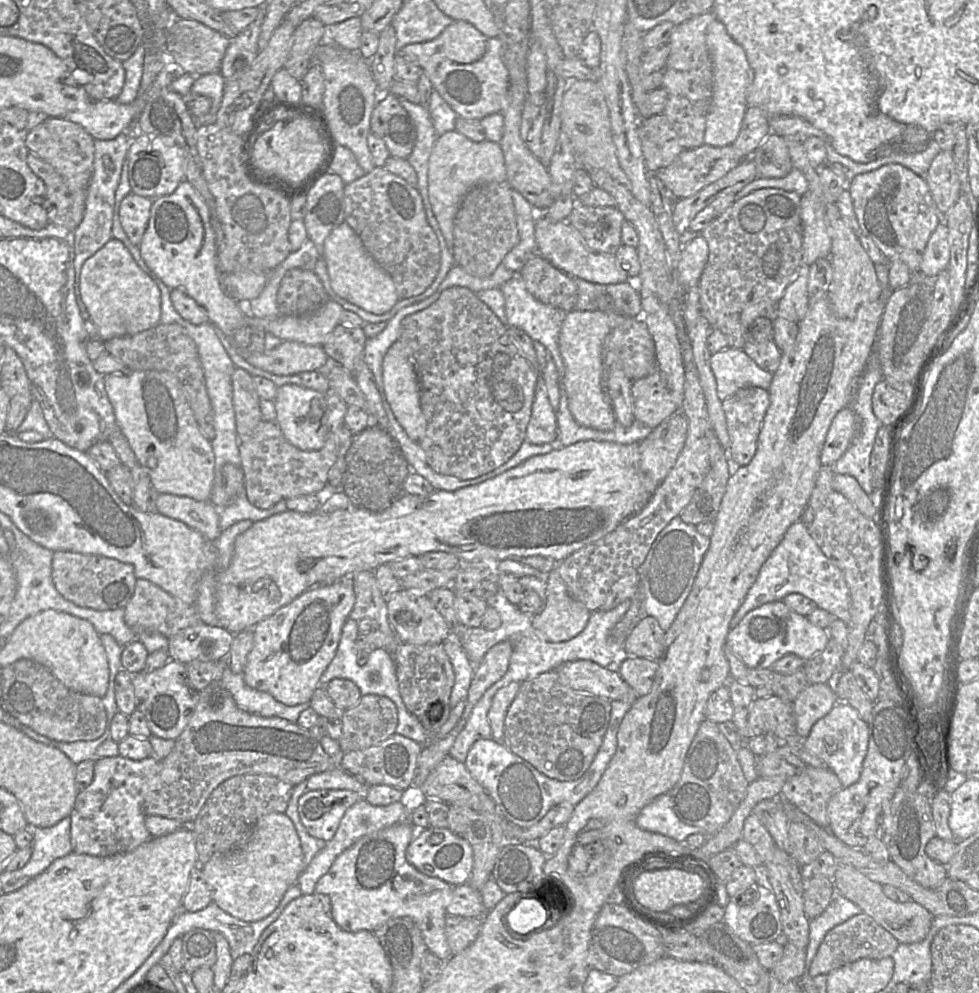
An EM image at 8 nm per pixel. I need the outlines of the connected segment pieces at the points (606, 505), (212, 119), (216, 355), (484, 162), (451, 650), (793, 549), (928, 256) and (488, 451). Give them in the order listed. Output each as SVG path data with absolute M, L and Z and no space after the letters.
M581 441L569 446L555 445L552 451L533 456L518 466L511 468L481 483L459 488L454 491L435 490L429 495L420 496L402 493L389 508L381 512L373 512L364 508L349 506L329 513L319 510L312 513L299 513L291 510L272 515L264 520L253 522L252 526L240 534L235 541L234 555L229 566L217 575L215 614L217 627L222 627L238 634L246 629L253 629L257 623L272 615L279 608L289 604L308 589L333 583L341 578L350 577L359 571L374 571L378 566L409 556L417 556L427 552L444 551L454 554L460 561L481 560L483 562L499 562L508 558L543 556L560 563L569 555L582 547L591 544L614 531L628 518L638 513L648 503L650 494L641 482L639 472L639 443L619 444L610 441Z
M220 73L200 75L194 81L189 98L206 96L211 99L210 112L203 118L197 119L198 126L208 125L216 122L217 113L221 107L224 94L225 79Z
M159 278L153 279L158 285L161 292L161 315L160 323L162 324L179 324L182 326L186 333L193 339L197 346L200 362L203 368L206 388L211 405L214 412L214 429L215 437L211 441L211 446L215 456L214 466L214 482L210 496L210 502L218 509L228 506L228 496L226 495L223 478L222 468L225 464L231 463L235 466L241 466L240 456L240 440L236 431L235 412L233 408L233 391L231 376L236 368L233 361L230 359L227 351L222 345L221 341L216 335L214 325L210 322L195 325L183 319L174 308L171 298L171 289L166 286Z
M456 130L438 136L428 163L428 194L433 213L451 252L454 219L465 195L476 186L505 181L507 181L506 166L499 143L488 139L475 142Z
M450 634L442 644L455 675L455 682L450 696L451 711L460 701L465 701L475 673L475 665L471 663L459 638L455 635Z
M800 520L787 529L782 541L762 565L754 584L731 619L730 629L735 628L748 612L766 603L782 601L792 593L806 596L818 608L848 625L851 619L851 596L844 574L826 557L810 535L808 526Z
M939 223L926 245L917 272L927 277L936 277L947 269L949 259L949 230L947 225Z
M453 286L442 291L440 297L427 308L405 317L401 322L398 341L411 358L419 380L420 403L427 421L426 434L419 444L424 450L429 466L437 473L468 480L487 474L506 463L519 450L526 438L536 385L540 378L540 372L535 370L521 353L509 327L499 320L495 313L477 297L476 293L466 287Z

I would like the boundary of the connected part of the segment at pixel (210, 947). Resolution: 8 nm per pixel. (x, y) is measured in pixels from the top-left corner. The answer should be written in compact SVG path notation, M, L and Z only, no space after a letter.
M192 929L182 937L183 969L192 974L216 962L216 944L212 931Z

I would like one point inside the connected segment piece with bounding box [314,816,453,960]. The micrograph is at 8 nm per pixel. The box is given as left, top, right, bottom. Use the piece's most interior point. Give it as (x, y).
(370, 882)

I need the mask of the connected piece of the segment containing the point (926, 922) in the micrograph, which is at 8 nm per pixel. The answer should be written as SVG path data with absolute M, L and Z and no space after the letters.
M838 863L833 878L835 887L840 893L860 907L864 913L872 917L879 925L890 932L899 943L911 944L922 941L928 934L933 916L930 912L913 900L896 902L888 898L880 883L870 880L849 864Z

